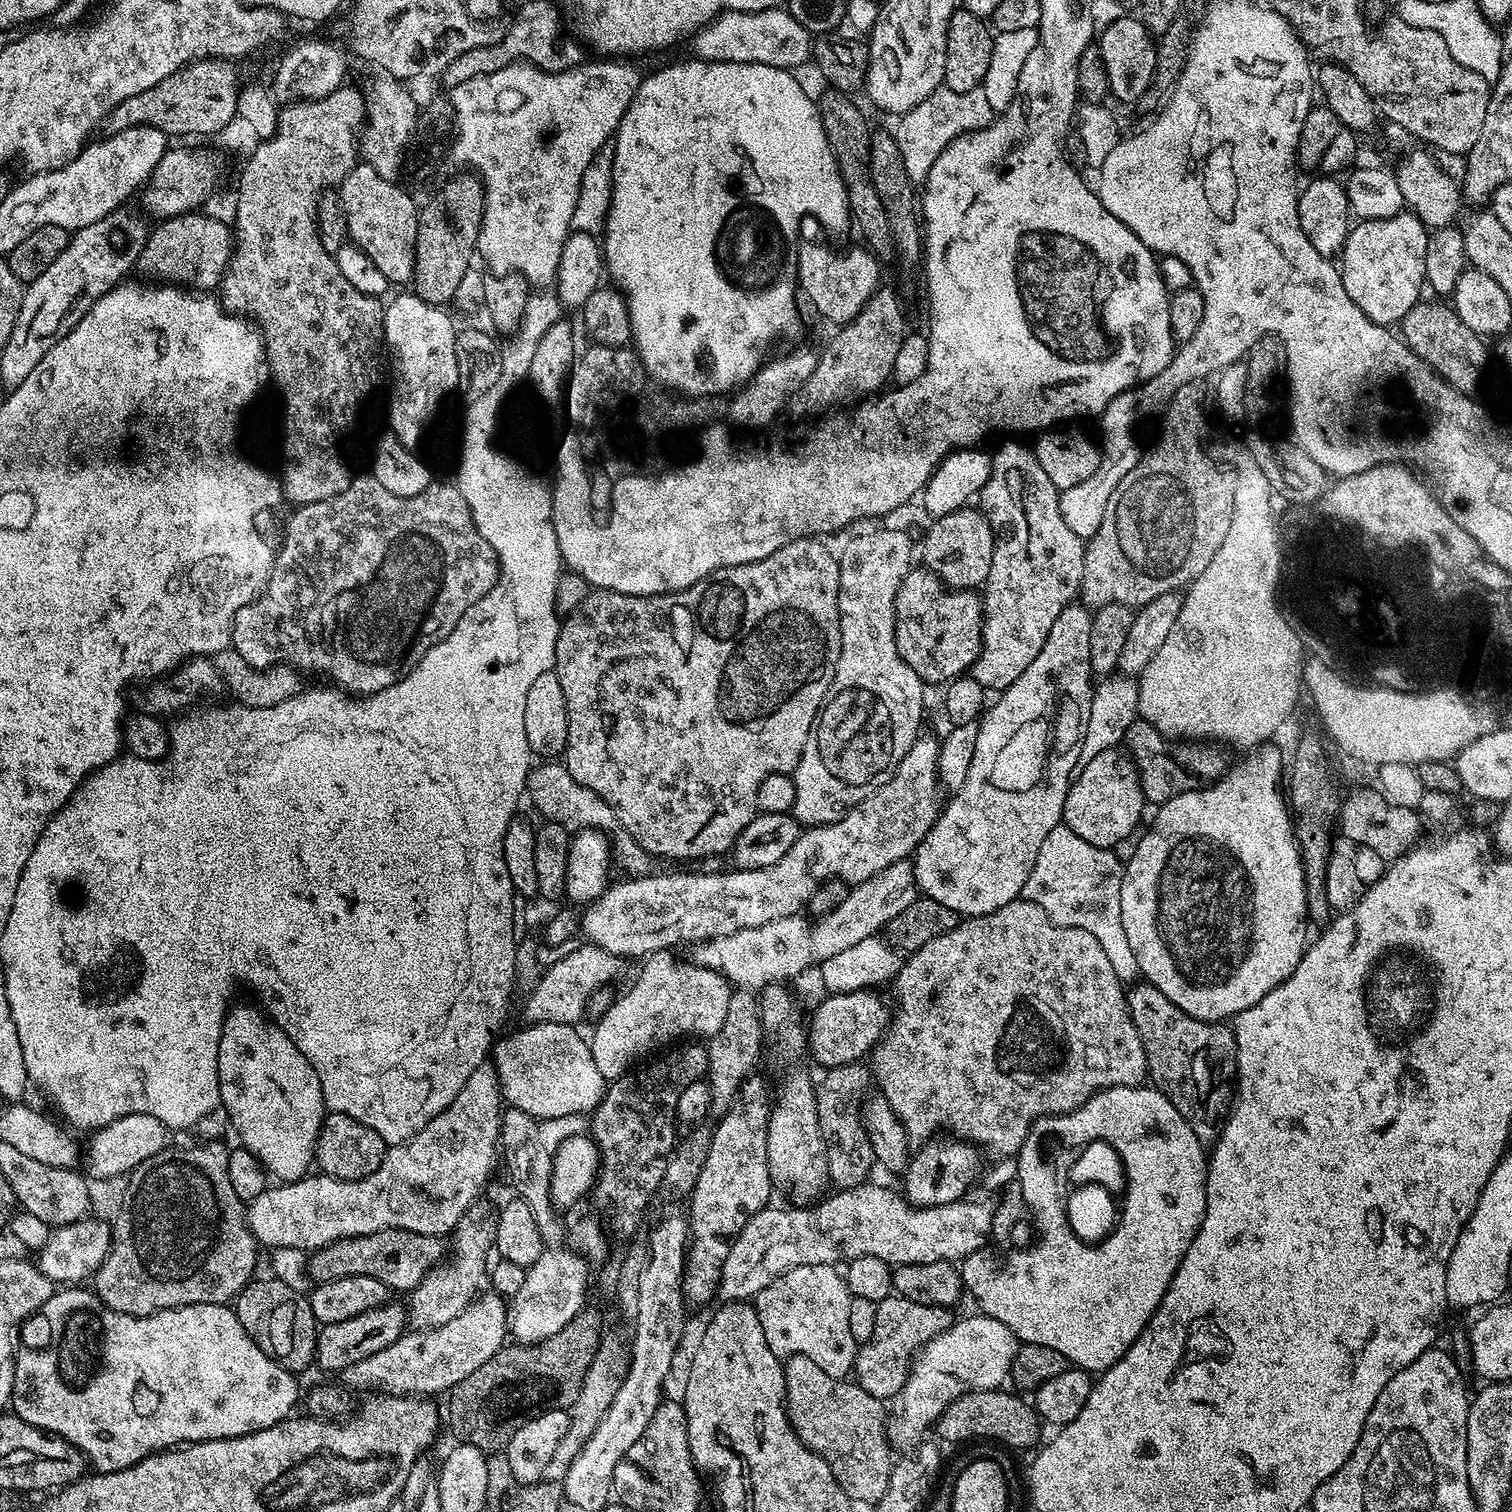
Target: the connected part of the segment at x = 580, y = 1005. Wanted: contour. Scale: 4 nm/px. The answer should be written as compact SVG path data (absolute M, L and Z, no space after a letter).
M587 942L581 943L581 948L565 954L561 960L556 960L540 976L540 981L532 988L532 993L524 1000L524 1016L528 1024L571 1024L579 1025L580 1019L585 1019L588 1011L588 1000L599 988L611 985L612 975L616 972L617 957L595 948Z

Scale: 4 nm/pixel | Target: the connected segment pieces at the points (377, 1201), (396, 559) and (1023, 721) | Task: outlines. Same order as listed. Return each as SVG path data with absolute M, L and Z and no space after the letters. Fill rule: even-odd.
M485 1062L470 1074L468 1088L458 1090L454 1102L446 1106L418 1134L401 1144L391 1145L385 1151L382 1162L366 1178L361 1180L336 1180L333 1176L309 1174L300 1180L280 1182L265 1188L258 1198L247 1201L246 1219L257 1245L277 1248L299 1248L312 1254L319 1248L344 1239L347 1236L368 1235L384 1228L400 1228L402 1231L419 1235L445 1237L455 1229L465 1215L464 1207L475 1198L484 1178L492 1168L492 1158L498 1154L500 1139L500 1117L502 1097L500 1083L496 1077L496 1067Z
M356 474L353 475L350 486L342 490L342 494L334 494L334 498L326 498L322 502L301 504L293 512L296 513L289 518L288 525L284 528L284 541L279 541L276 561L272 564L268 581L264 583L256 599L242 606L242 610L238 610L232 623L231 647L235 648L238 654L242 654L242 658L246 658L252 668L271 668L281 662L291 662L297 669L317 668L320 672L329 672L336 679L335 687L349 694L377 692L386 686L394 686L394 682L398 682L410 669L418 666L420 659L438 642L448 637L454 626L458 626L462 614L466 614L466 610L474 606L474 602L481 600L496 585L496 551L492 549L490 542L486 542L486 538L482 538L476 528L470 506L455 483L433 482L429 488L422 490L422 494L399 496L390 494L390 490L386 490L386 486L382 486L382 482L378 482L370 474Z
M1073 602L1068 604L1062 614L1058 614L1058 619L1054 621L1054 626L1050 626L1050 634L1038 650L1038 658L1018 674L1016 681L1008 688L999 693L996 705L989 707L983 713L979 721L980 729L978 738L974 744L974 762L970 762L970 774L966 774L966 782L962 782L962 790L951 793L952 801L943 805L942 811L936 817L935 824L932 825L922 838L922 842L917 846L914 853L914 875L916 877L917 889L923 895L929 896L934 902L942 902L942 906L950 906L961 917L981 916L990 914L1002 906L1006 906L1021 895L1024 884L1034 868L1035 859L1038 858L1038 850L1041 849L1042 842L1054 827L1062 824L1064 819L1064 803L1068 786L1074 779L1074 773L1081 763L1082 742L1086 736L1087 723L1090 722L1091 700L1094 689L1094 673L1090 662L1090 626L1092 625L1093 613L1089 611L1083 603Z

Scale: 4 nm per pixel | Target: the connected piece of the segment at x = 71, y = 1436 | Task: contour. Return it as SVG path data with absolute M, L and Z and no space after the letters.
M64 1286L53 1291L52 1297L46 1301L35 1314L24 1321L20 1330L21 1349L15 1353L16 1373L13 1386L11 1411L18 1418L30 1422L30 1426L38 1426L44 1432L60 1436L68 1440L75 1448L84 1453L87 1463L92 1464L97 1473L117 1472L123 1468L133 1468L139 1460L157 1452L171 1450L177 1446L198 1444L201 1440L229 1440L235 1436L254 1434L258 1430L266 1430L278 1422L289 1419L292 1412L302 1400L300 1384L291 1376L284 1364L275 1357L263 1352L256 1344L251 1333L243 1328L242 1322L236 1317L235 1311L228 1304L191 1304L181 1308L167 1308L155 1312L153 1316L131 1316L125 1312L115 1312L100 1301L95 1291L84 1289L84 1286Z

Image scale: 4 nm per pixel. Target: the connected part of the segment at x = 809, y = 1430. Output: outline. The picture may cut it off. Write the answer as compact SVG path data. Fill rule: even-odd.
M805 1356L787 1357L783 1365L784 1402L798 1438L828 1463L849 1500L875 1505L886 1494L894 1463L894 1456L888 1453L885 1405L866 1394L859 1384L826 1374L822 1366L814 1366Z

